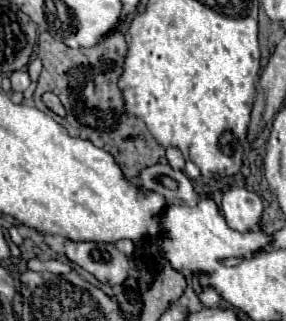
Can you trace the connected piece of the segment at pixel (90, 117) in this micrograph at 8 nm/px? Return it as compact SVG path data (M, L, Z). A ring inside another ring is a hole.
M119 30L109 32L105 40L95 44L93 48L79 50L73 50L63 42L53 40L47 32L41 32L37 56L43 60L43 72L39 76L39 86L35 90L35 106L49 114L53 120L57 120L69 134L87 138L95 146L111 152L119 162L123 174L133 180L141 174L141 170L145 170L145 166L157 164L165 156L165 148L157 144L157 140L151 136L141 118L131 116L125 110L125 100L117 86L125 64L125 54L127 40ZM47 90L55 92L63 102L67 110L63 118L41 104L41 94Z

